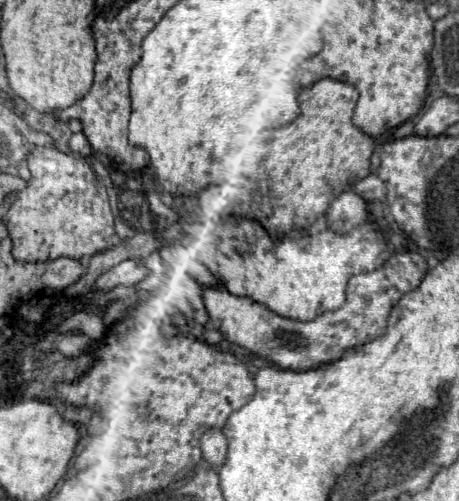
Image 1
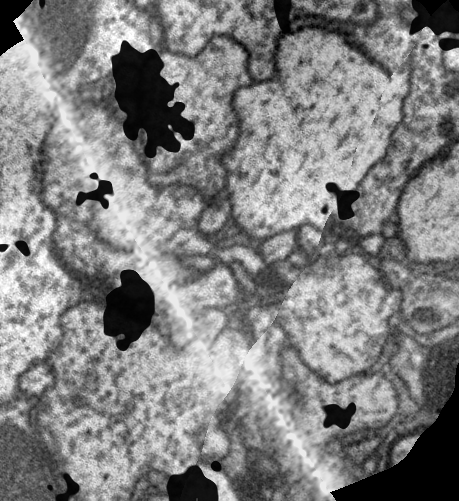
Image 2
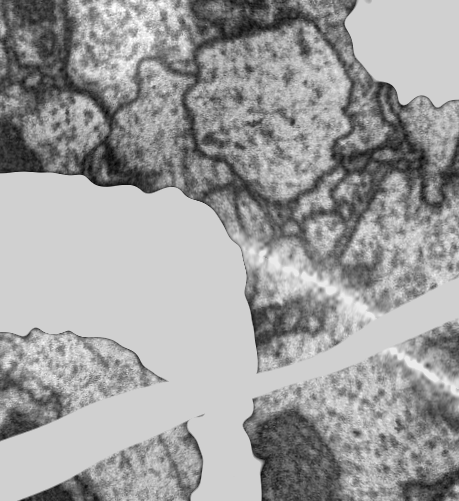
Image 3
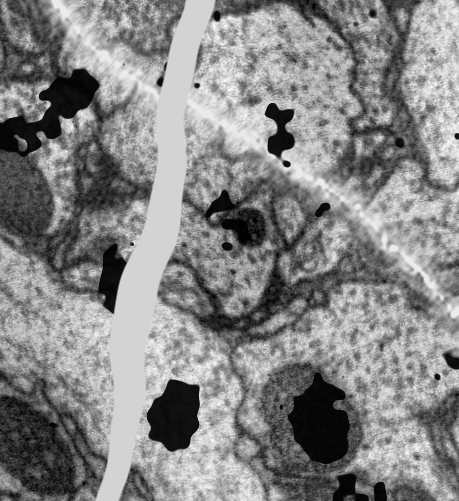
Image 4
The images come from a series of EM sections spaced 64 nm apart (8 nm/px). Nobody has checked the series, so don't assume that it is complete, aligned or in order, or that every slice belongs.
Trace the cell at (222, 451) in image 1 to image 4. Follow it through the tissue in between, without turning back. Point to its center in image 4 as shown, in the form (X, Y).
(247, 448)

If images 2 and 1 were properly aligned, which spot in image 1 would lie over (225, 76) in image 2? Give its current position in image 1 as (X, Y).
(316, 112)

